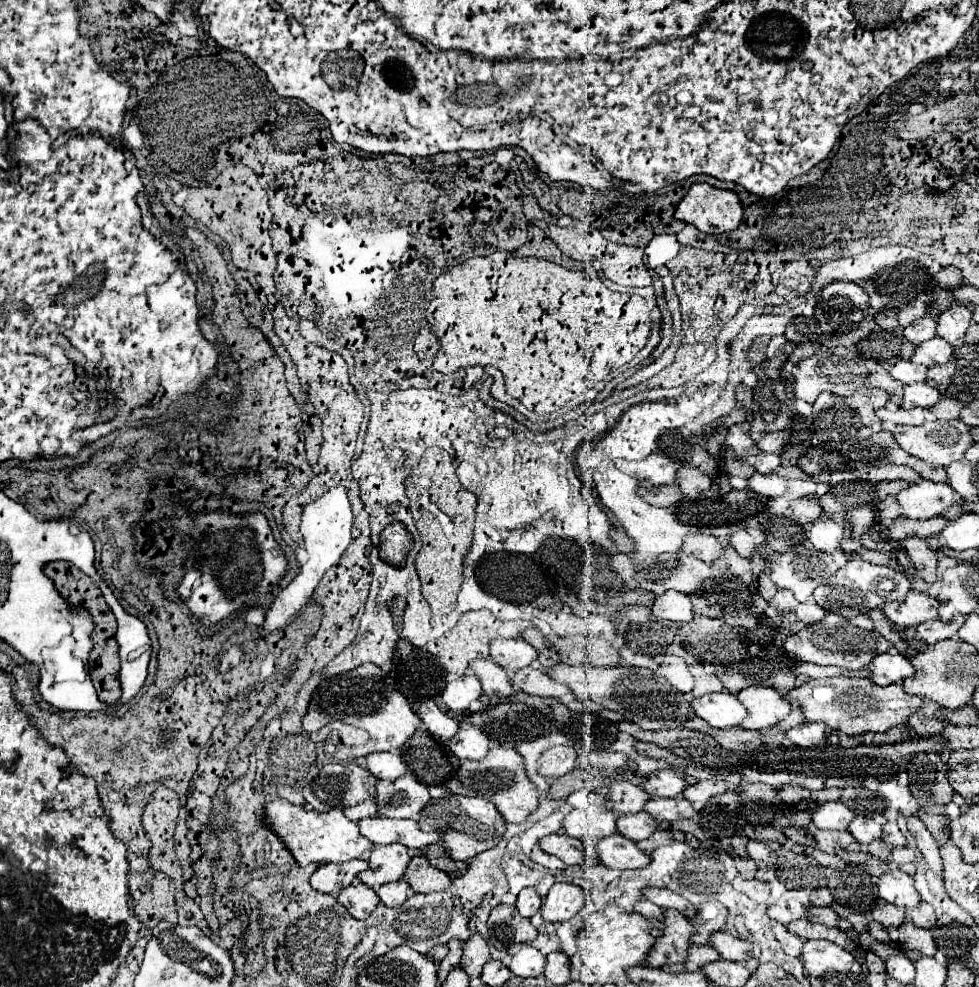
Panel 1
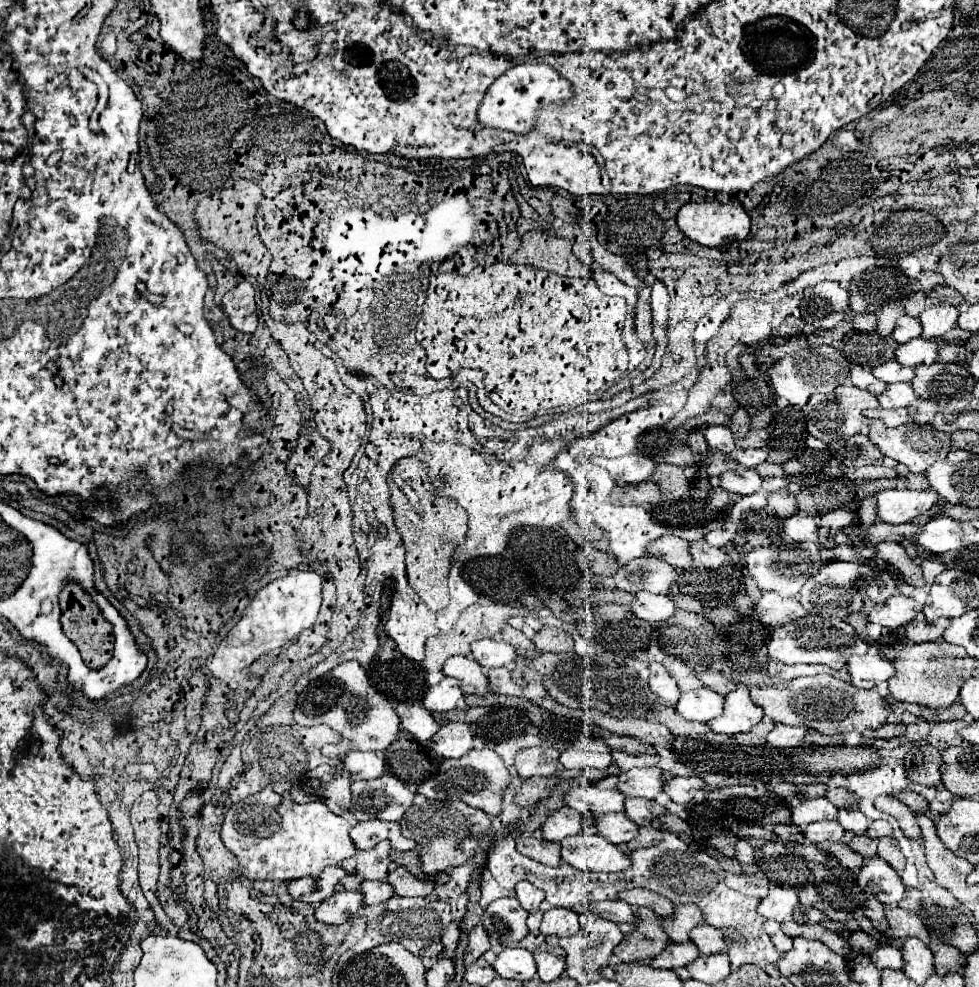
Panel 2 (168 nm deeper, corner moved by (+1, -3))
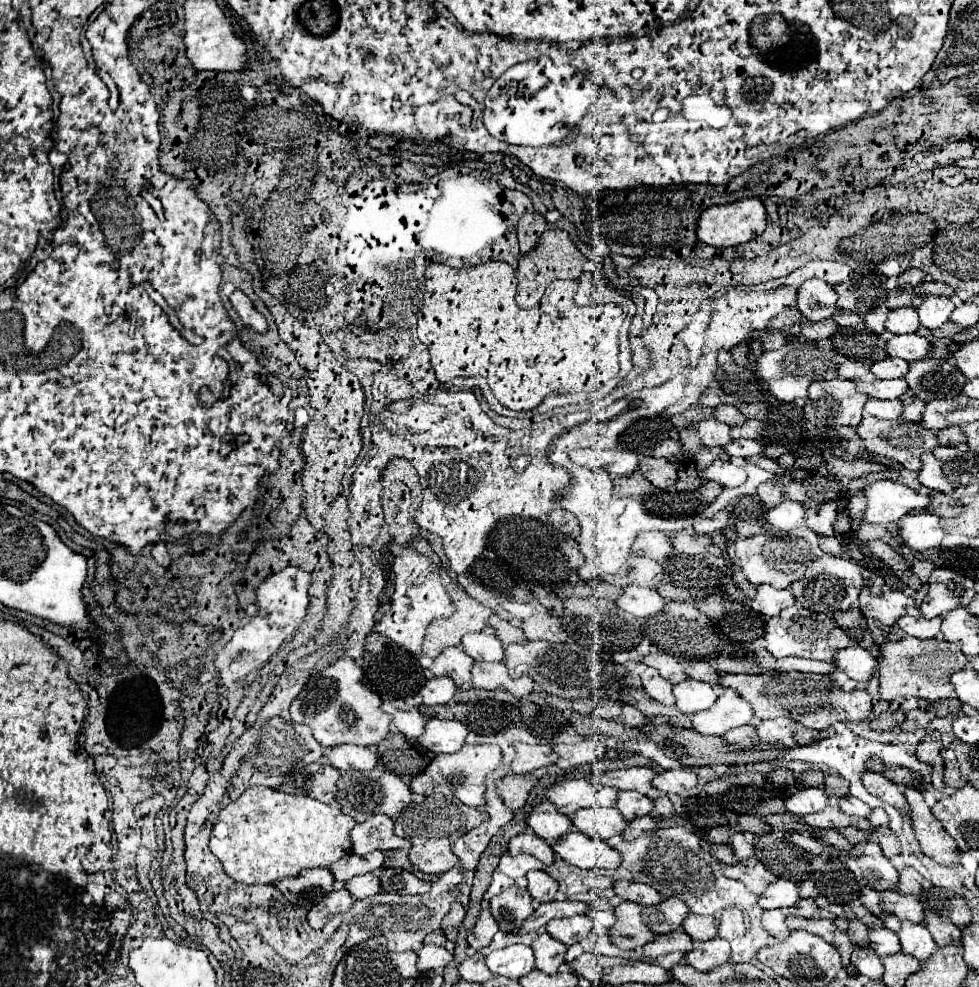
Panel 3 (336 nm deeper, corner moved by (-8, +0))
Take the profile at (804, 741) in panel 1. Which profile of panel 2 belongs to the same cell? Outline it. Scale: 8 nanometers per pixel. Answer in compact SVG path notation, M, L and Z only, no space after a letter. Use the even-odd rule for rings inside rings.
M775 724L775 728L767 734L767 744L775 746L775 748L793 748L793 746L801 746L803 738L809 730L803 726L783 726L783 724Z

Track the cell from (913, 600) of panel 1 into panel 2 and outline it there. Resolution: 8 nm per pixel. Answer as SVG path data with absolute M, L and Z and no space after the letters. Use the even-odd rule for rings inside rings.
M893 594L887 602L883 604L869 604L863 608L863 612L867 614L869 622L877 622L885 628L901 628L907 622L911 622L919 612L923 610L923 606L903 594Z

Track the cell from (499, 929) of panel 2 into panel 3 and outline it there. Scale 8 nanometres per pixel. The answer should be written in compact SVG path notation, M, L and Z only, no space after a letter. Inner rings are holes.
M510 887L502 891L500 895L492 897L492 915L500 925L500 931L504 933L518 933L522 927L522 921L534 913L532 897L526 889Z

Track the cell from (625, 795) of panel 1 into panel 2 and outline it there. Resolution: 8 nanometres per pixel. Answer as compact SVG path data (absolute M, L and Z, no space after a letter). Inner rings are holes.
M573 786L565 794L565 806L587 818L599 818L609 812L623 812L625 796L617 790L601 790L597 786Z

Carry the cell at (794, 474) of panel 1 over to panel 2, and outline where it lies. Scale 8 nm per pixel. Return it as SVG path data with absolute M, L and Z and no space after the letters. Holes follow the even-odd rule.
M763 462L763 464L759 464L759 466L755 466L755 470L759 472L759 476L785 476L785 472L783 472L783 468L781 466L775 466L775 464L767 464L767 462Z

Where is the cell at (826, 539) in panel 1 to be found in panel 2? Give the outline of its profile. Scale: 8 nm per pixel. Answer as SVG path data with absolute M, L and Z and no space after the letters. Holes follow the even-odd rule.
M795 512L791 516L787 516L787 524L783 530L785 536L789 538L799 538L799 542L803 540L811 540L811 542L817 542L817 528L821 526L820 516L809 516L809 514L803 514L803 512Z

